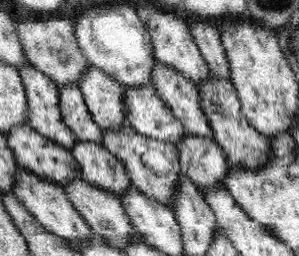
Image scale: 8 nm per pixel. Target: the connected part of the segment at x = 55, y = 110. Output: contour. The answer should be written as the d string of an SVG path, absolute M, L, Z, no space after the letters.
M30 64L18 68L18 73L26 87L28 124L55 144L72 149L79 138L62 120L59 85Z

